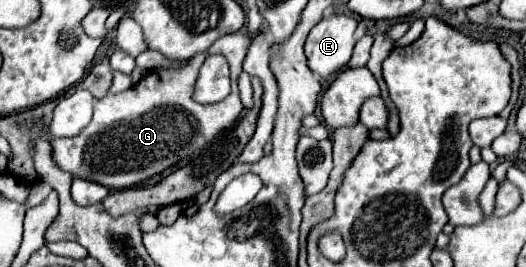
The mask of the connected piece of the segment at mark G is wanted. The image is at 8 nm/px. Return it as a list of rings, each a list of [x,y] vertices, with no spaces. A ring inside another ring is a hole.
[[[242,32],[218,38],[208,52],[194,56],[180,68],[148,70],[146,76],[122,94],[104,96],[94,104],[92,122],[72,138],[52,140],[56,164],[78,178],[106,184],[112,190],[132,188],[150,176],[156,176],[178,160],[198,152],[220,130],[232,128],[244,106],[238,96],[238,74],[250,46],[250,36]],[[208,54],[222,54],[232,64],[232,92],[216,104],[198,104],[192,100],[192,88],[198,68]]]

